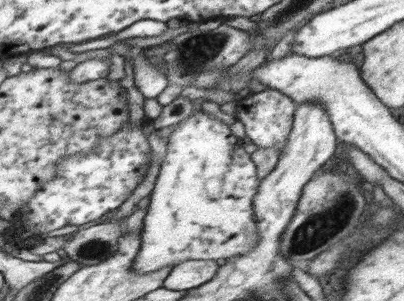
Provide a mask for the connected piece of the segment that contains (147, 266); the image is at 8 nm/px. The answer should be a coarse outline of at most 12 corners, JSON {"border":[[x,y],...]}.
{"border":[[199,109],[168,140],[137,273],[257,243],[260,180]]}

